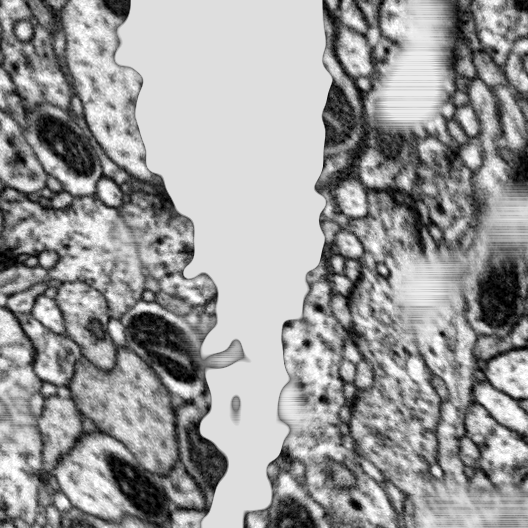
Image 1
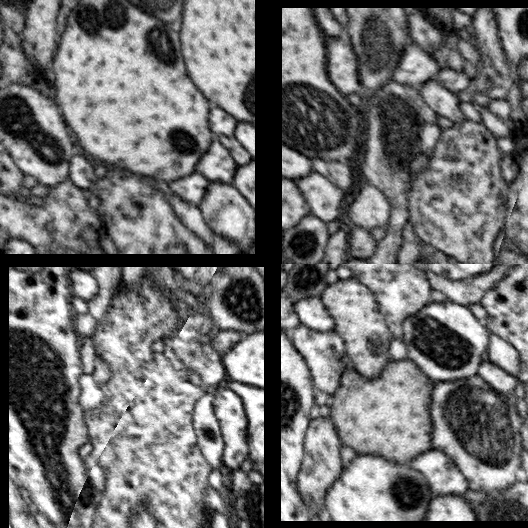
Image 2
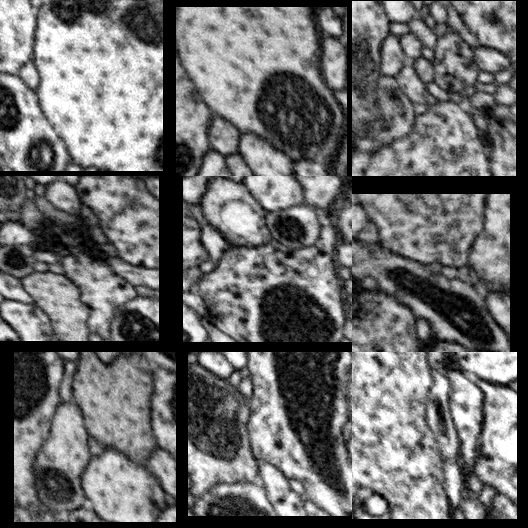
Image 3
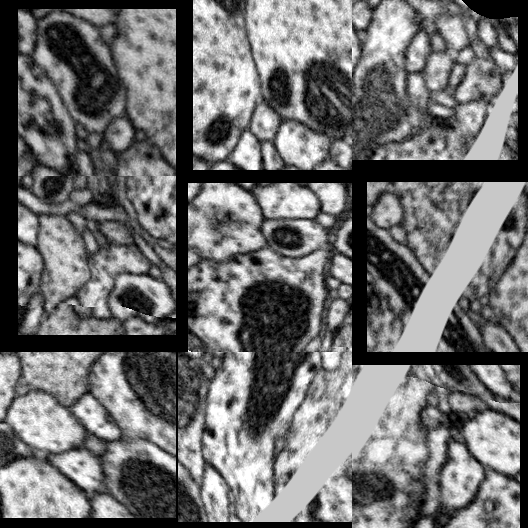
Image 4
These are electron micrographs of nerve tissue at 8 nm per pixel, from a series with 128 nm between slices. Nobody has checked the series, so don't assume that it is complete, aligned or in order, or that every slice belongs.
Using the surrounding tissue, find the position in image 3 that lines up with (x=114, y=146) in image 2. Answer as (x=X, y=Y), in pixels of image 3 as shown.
(x=105, y=148)

